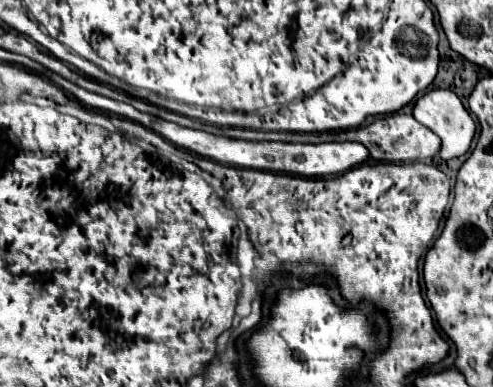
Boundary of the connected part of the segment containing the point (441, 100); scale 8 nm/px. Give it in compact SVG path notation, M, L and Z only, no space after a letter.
M433 89L429 93L425 93L423 97L419 97L415 101L413 107L413 117L425 125L427 129L431 129L435 135L439 135L441 139L441 149L439 149L439 157L449 161L453 157L461 157L469 151L471 141L475 137L475 121L469 115L469 111L463 107L463 103L459 101L459 97L449 91L449 89Z

